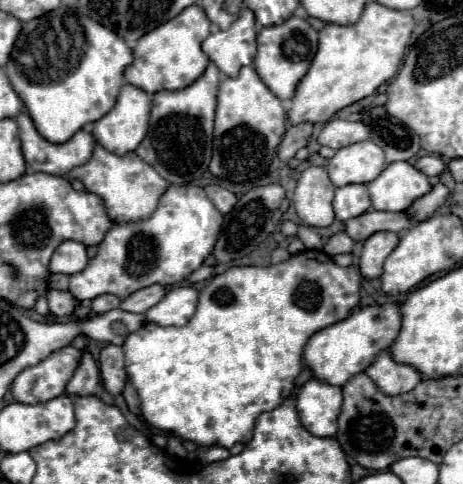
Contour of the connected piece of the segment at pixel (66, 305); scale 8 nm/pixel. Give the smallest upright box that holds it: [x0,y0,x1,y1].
[47,288,77,316]

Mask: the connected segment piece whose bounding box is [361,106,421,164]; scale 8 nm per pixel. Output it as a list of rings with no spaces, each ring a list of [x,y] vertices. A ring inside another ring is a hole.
[[[383,106],[363,112],[361,122],[369,128],[371,140],[383,148],[387,164],[397,160],[413,160],[421,150],[419,136],[401,124],[401,120],[389,116]]]

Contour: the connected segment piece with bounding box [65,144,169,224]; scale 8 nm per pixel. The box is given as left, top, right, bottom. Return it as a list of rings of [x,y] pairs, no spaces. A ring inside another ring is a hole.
[[[99,144],[95,146],[91,160],[81,168],[73,168],[73,172],[67,172],[65,178],[81,180],[87,192],[101,196],[107,216],[117,224],[149,218],[157,208],[157,200],[169,188],[169,182],[161,180],[153,166],[145,164],[135,152],[129,152],[129,156],[113,156],[111,152],[105,152],[105,148],[101,148]]]

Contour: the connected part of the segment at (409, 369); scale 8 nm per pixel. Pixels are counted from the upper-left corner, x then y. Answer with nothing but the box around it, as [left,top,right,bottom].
[365,352,423,396]

